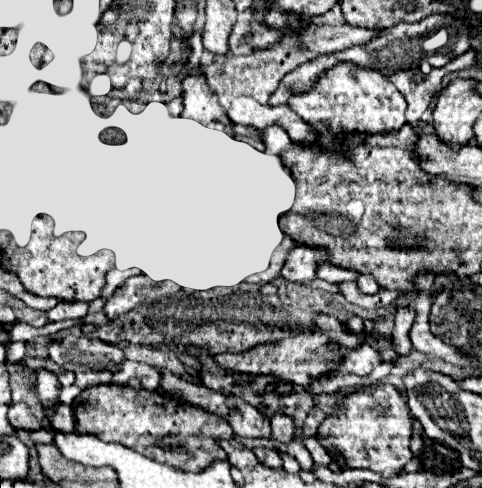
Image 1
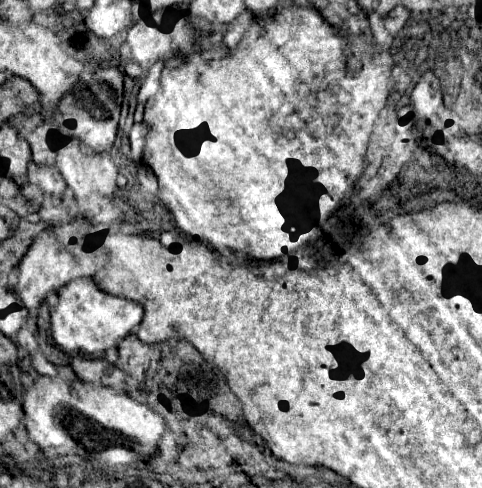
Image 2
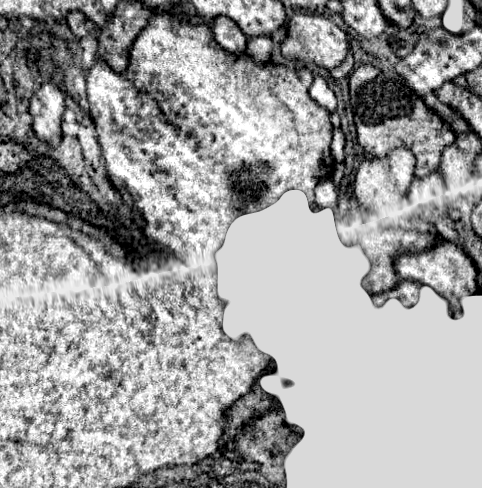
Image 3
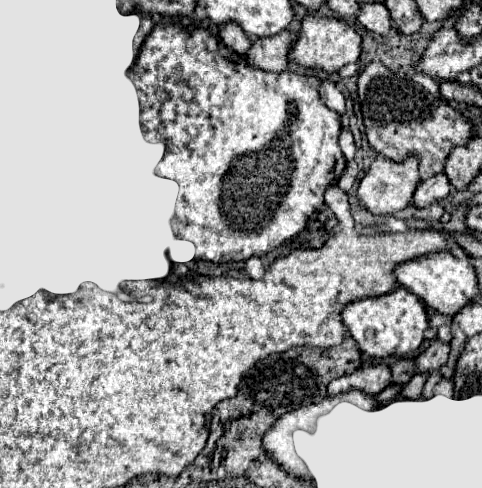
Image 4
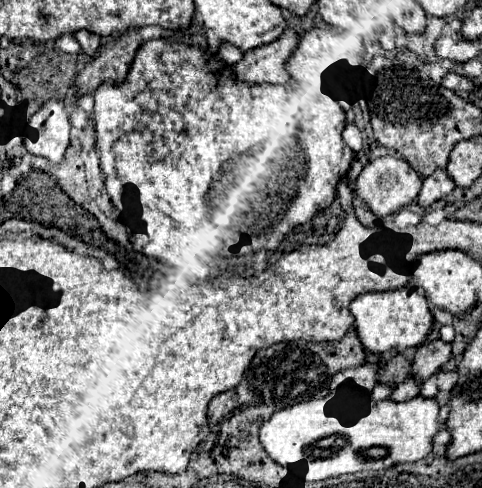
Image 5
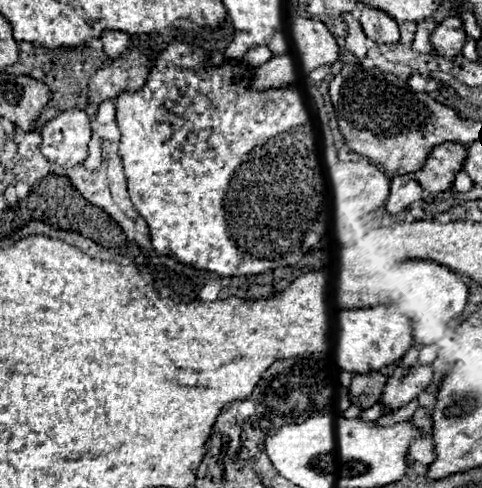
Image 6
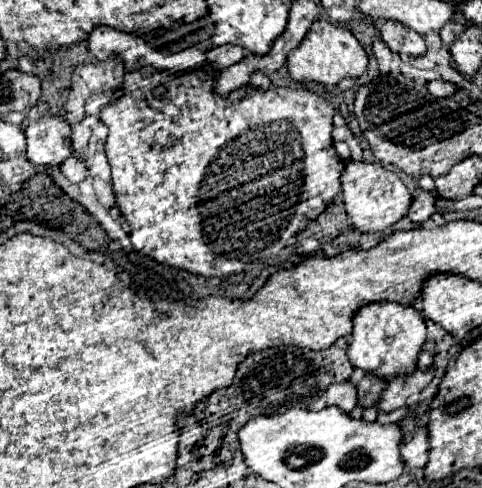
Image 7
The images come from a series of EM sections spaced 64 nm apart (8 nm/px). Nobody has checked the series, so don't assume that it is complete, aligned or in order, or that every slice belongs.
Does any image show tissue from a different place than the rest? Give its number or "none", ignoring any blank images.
1

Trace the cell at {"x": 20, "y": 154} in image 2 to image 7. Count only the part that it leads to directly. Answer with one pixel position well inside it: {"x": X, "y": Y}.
{"x": 460, "y": 182}

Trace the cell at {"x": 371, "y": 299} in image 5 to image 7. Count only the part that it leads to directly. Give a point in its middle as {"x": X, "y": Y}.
{"x": 387, "y": 337}

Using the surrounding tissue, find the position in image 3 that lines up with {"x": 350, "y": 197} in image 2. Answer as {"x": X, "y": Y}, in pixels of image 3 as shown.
{"x": 122, "y": 199}

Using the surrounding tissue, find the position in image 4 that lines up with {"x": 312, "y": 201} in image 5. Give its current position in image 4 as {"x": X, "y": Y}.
{"x": 306, "y": 209}

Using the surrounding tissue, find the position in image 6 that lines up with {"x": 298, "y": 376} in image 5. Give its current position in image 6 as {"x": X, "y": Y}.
{"x": 316, "y": 390}

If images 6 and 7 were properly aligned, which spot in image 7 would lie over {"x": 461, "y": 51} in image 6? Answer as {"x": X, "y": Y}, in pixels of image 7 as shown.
{"x": 481, "y": 57}

